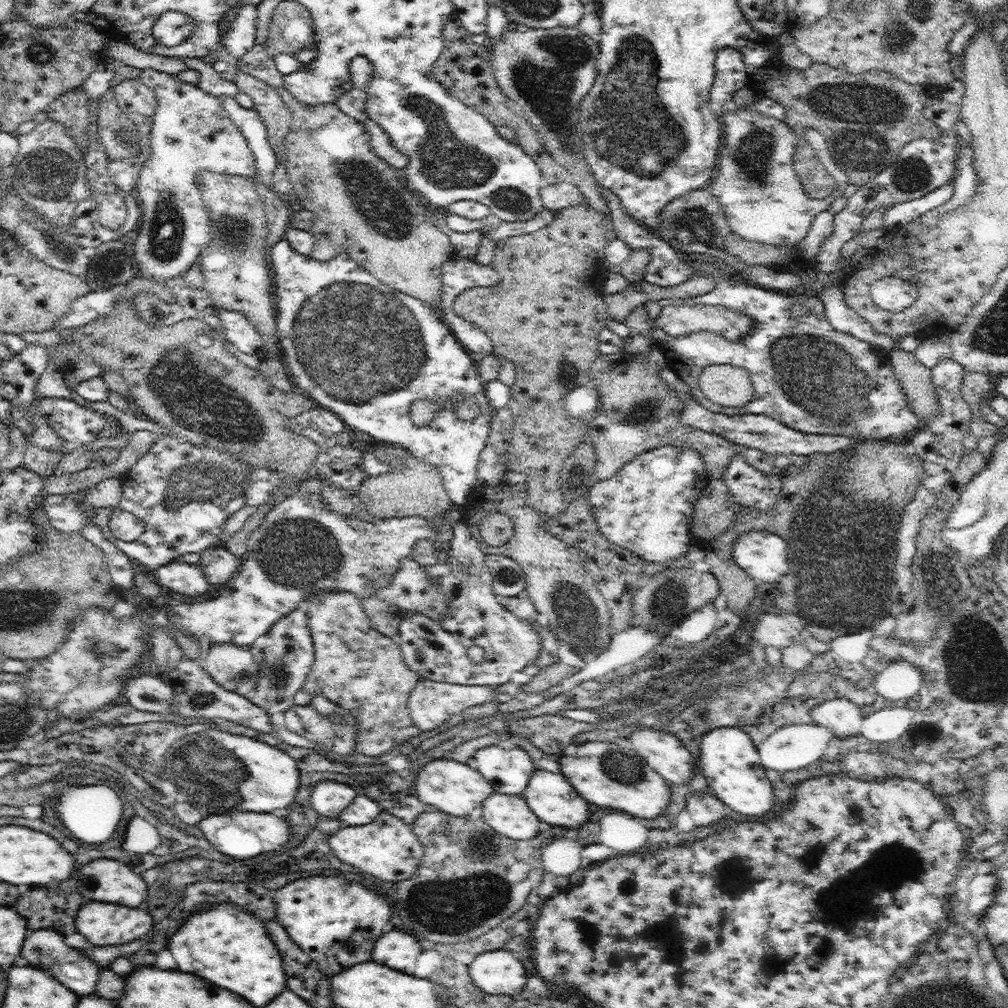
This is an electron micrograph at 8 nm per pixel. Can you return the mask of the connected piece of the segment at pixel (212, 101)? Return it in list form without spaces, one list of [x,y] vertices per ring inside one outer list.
[[[145,68],[140,75],[140,80],[146,86],[148,86],[148,88],[151,88],[154,91],[158,104],[154,113],[153,127],[151,128],[149,139],[149,143],[151,146],[151,155],[150,158],[148,158],[148,160],[143,164],[134,191],[135,198],[139,201],[139,205],[141,208],[141,220],[140,224],[138,225],[140,234],[138,235],[138,238],[136,238],[136,242],[132,243],[130,251],[132,259],[134,260],[139,273],[143,274],[144,276],[151,277],[152,279],[159,282],[176,279],[176,277],[180,277],[180,275],[185,274],[194,264],[194,261],[196,261],[196,259],[201,256],[201,253],[207,249],[208,242],[211,242],[212,240],[209,210],[204,204],[203,198],[201,197],[201,192],[198,190],[196,182],[196,177],[200,174],[200,172],[208,171],[211,174],[225,173],[230,175],[242,175],[248,177],[254,177],[256,172],[255,158],[252,149],[249,147],[246,137],[240,132],[240,129],[230,120],[230,117],[226,114],[226,111],[223,107],[223,97],[210,95],[209,93],[204,92],[202,88],[198,87],[197,84],[195,85],[192,83],[179,81],[174,77],[174,75],[177,74],[164,73],[155,70],[154,68]]]

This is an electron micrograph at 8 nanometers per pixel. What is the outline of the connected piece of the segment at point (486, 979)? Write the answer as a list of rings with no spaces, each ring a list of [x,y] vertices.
[[[506,950],[480,953],[469,966],[473,983],[488,994],[518,994],[527,985],[524,964]]]

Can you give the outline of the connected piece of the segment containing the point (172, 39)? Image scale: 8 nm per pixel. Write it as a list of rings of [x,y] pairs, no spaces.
[[[168,10],[160,15],[152,29],[152,36],[162,46],[178,46],[188,41],[194,30],[191,16],[179,10]]]

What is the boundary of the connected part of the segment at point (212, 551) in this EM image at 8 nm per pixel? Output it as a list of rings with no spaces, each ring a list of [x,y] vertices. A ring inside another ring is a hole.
[[[224,546],[210,547],[200,552],[201,558],[199,560],[199,567],[206,575],[210,584],[224,584],[231,580],[231,578],[239,571],[243,562],[243,558],[232,554]]]

